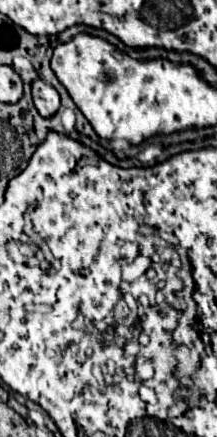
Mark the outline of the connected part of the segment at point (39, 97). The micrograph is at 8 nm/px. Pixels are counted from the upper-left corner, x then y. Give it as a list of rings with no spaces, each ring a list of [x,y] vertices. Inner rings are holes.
[[[37,79],[33,83],[33,103],[35,103],[39,115],[45,117],[45,119],[53,117],[59,111],[59,107],[61,107],[59,93],[51,85],[43,83],[41,79]]]

